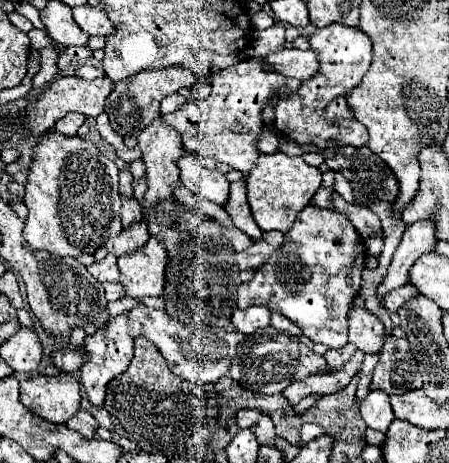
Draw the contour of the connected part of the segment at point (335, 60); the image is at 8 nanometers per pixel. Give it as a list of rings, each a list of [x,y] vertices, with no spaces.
[[[331,24],[331,26],[325,26],[325,28],[317,28],[309,34],[309,46],[311,50],[317,54],[319,58],[319,72],[315,74],[315,78],[309,78],[307,82],[301,82],[301,86],[293,92],[289,92],[285,98],[277,98],[275,102],[275,128],[289,140],[297,142],[297,144],[313,144],[317,146],[319,152],[327,150],[329,142],[337,142],[339,146],[355,146],[355,148],[361,148],[363,144],[367,144],[367,130],[353,118],[345,118],[345,120],[337,120],[337,122],[331,122],[325,118],[325,108],[327,104],[337,98],[337,96],[345,96],[351,88],[355,88],[361,78],[367,74],[369,70],[369,64],[371,64],[371,40],[357,28],[353,26],[341,26],[341,24]]]

